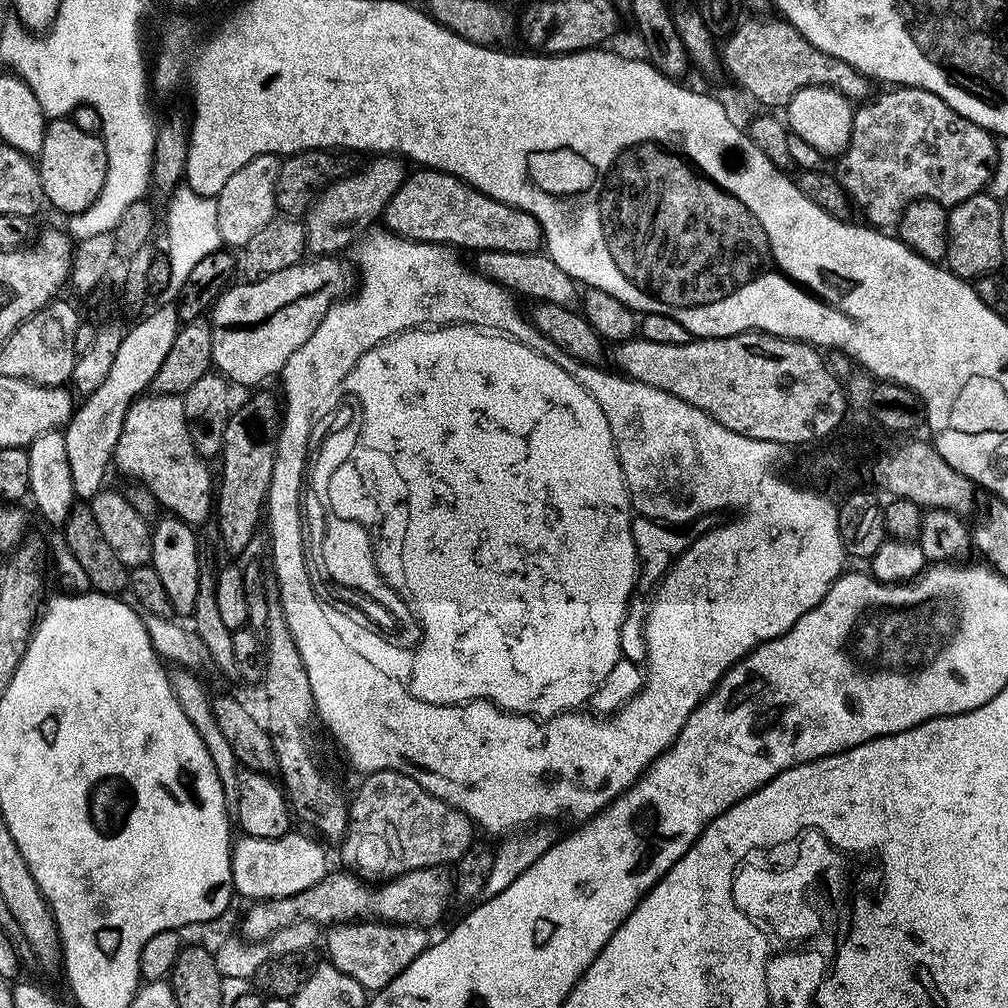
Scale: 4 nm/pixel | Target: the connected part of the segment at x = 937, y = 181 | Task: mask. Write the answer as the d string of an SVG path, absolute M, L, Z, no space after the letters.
M892 86L884 91L888 92L853 111L850 142L834 168L836 179L869 225L892 230L910 202L936 200L951 206L987 189L996 166L998 140L993 133L962 118L925 88Z

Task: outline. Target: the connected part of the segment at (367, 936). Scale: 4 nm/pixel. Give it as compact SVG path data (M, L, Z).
M383 922L334 924L327 929L327 932L327 959L335 968L342 970L342 974L350 974L350 978L354 978L354 982L358 982L366 990L377 987L376 960L385 960L388 964L403 966L418 958L418 954L427 952L430 947L429 933L425 929L389 926Z

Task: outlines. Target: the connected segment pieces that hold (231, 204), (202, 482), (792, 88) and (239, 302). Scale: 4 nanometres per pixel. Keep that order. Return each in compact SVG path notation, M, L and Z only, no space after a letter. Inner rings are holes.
M262 154L242 170L234 170L226 186L215 196L218 206L218 231L221 234L221 245L232 250L242 250L270 222L278 212L276 206L276 187L278 186L278 174L280 173L281 157L274 154ZM229 244L229 245L228 245Z
M144 394L135 399L126 414L124 429L117 440L116 449L113 450L111 463L122 475L128 476L124 478L131 478L147 486L158 498L161 509L180 517L187 524L204 526L209 523L214 512L214 472L213 469L212 472L208 469L209 461L197 452L196 445L192 443L191 434L186 433L184 438L184 456L180 456L178 452L179 406L183 402L183 399L176 394Z
M752 14L749 20L741 19L723 37L724 46L722 42L722 68L733 76L731 79L737 85L749 91L760 106L768 110L783 109L792 95L806 86L833 88L853 102L863 101L869 95L869 77L854 66L818 50L787 20L775 19L763 20L760 14Z
M318 256L286 266L278 274L249 279L249 284L233 283L225 288L210 312L215 371L233 385L260 386L271 376L279 377L290 354L318 330L336 301L353 291L354 272L348 268L336 256Z

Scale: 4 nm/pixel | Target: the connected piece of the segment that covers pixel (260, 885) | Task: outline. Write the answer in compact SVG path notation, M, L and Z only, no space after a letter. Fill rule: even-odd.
M290 830L278 838L241 835L232 846L233 889L239 895L241 892L248 902L286 898L302 894L302 890L310 890L314 882L322 882L322 878L330 871L328 860L324 857L325 845L319 839L316 840L296 830Z

